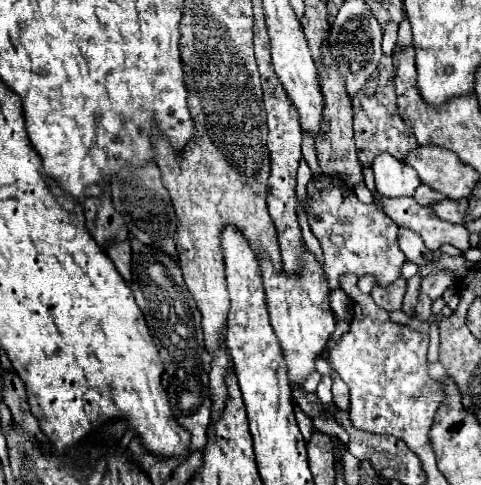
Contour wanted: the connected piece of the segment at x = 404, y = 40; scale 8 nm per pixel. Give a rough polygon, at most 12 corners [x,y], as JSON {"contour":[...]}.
{"contour":[[407,17],[399,25],[395,48],[412,44],[411,26]]}

